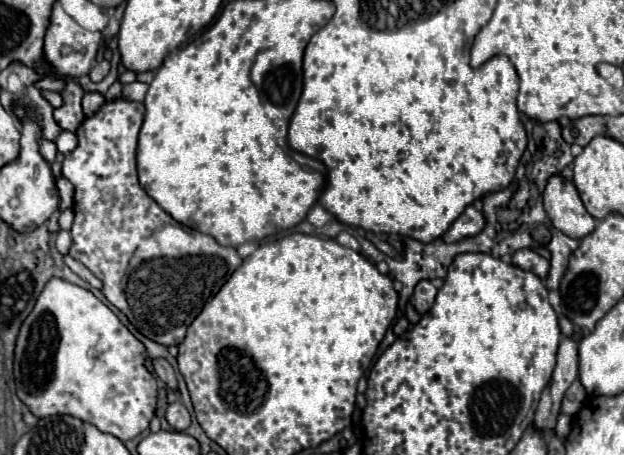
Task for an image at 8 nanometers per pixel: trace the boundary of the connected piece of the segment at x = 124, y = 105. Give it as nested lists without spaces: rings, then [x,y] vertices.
[[[119,98],[119,100],[109,100],[105,102],[93,116],[87,116],[81,126],[77,128],[77,148],[65,156],[63,164],[61,164],[61,174],[75,186],[75,196],[73,196],[73,212],[75,212],[75,220],[73,220],[73,226],[71,226],[71,236],[73,236],[73,244],[69,248],[69,256],[73,256],[75,260],[83,262],[101,282],[103,282],[103,294],[105,298],[117,306],[127,318],[129,322],[143,334],[147,336],[149,340],[153,342],[159,342],[159,344],[165,344],[165,346],[171,346],[171,344],[179,344],[183,342],[185,338],[185,330],[187,326],[197,318],[197,314],[201,312],[201,308],[219,292],[219,288],[227,282],[227,278],[241,266],[241,258],[237,254],[235,248],[223,248],[219,246],[211,236],[205,236],[203,232],[197,232],[197,230],[189,230],[185,228],[183,224],[179,224],[177,220],[173,220],[157,202],[151,200],[151,196],[139,186],[139,180],[137,180],[137,168],[135,168],[135,150],[137,150],[137,136],[139,136],[139,130],[141,130],[141,124],[143,124],[143,118],[145,118],[145,106],[143,102],[133,102],[133,100],[125,100],[125,98]]]

